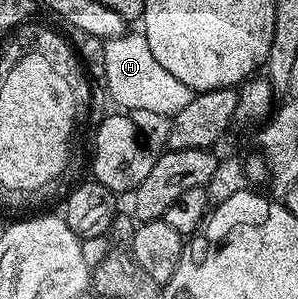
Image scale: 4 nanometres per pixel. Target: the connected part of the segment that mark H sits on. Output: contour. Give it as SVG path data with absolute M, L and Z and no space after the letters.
M126 32L117 38L109 38L104 46L104 82L117 102L117 107L131 112L142 108L145 112L158 112L159 114L174 115L182 112L186 104L194 96L194 91L186 88L182 80L177 80L158 64L154 52L150 52L150 44L143 32Z

